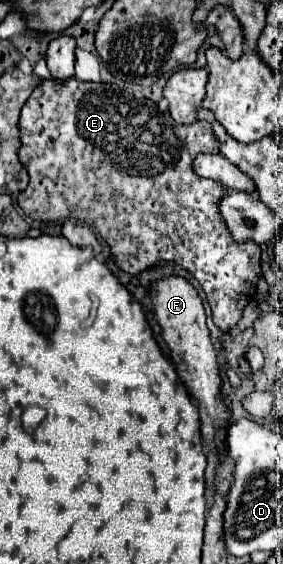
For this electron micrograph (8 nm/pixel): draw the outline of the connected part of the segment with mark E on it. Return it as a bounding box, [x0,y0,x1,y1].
[18,78,260,330]

